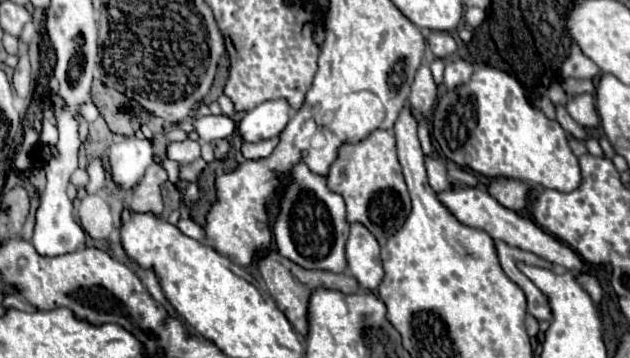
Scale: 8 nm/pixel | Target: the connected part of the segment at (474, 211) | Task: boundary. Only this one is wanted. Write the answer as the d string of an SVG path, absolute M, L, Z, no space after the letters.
M476 186L476 188L456 188L456 190L446 190L446 194L438 194L440 202L448 206L448 210L466 226L472 226L472 228L482 228L486 230L494 240L502 240L506 242L508 246L516 246L520 250L528 250L528 252L534 252L546 260L550 260L552 264L556 266L562 266L566 270L574 270L574 272L580 272L586 262L580 258L580 254L576 254L568 244L560 242L556 236L552 236L550 232L544 232L532 218L524 218L520 216L518 212L514 210L508 210L504 208L496 198L492 198L488 194L488 190L482 186Z

